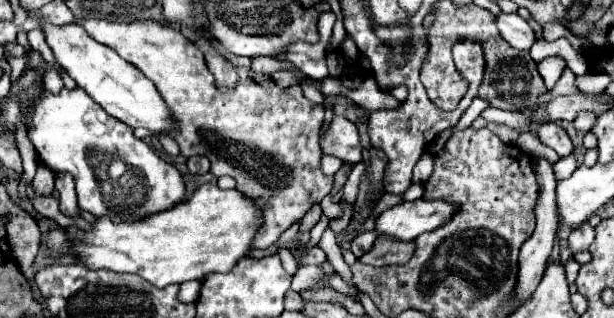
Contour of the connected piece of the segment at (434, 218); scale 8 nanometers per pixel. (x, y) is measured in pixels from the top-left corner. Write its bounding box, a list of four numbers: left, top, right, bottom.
[376,201,458,241]

